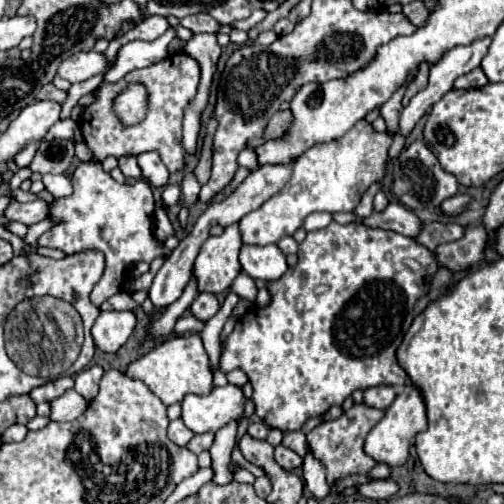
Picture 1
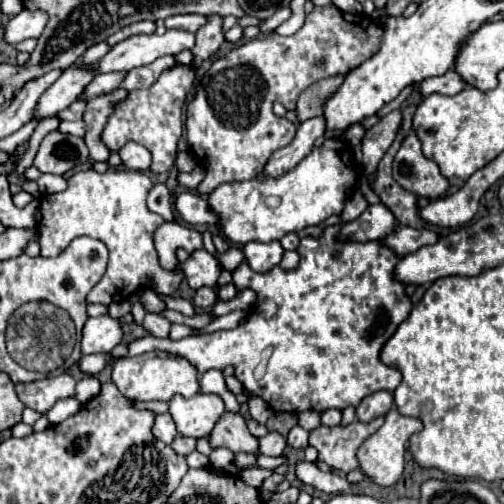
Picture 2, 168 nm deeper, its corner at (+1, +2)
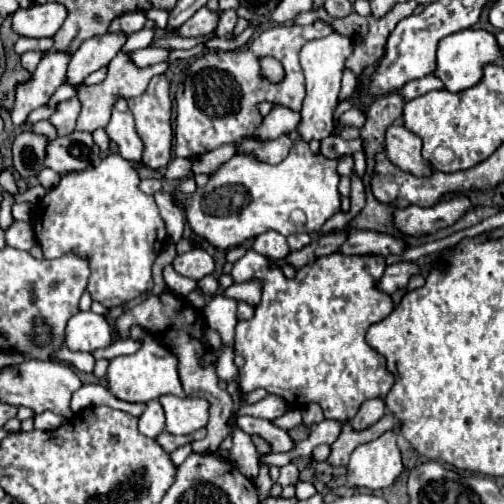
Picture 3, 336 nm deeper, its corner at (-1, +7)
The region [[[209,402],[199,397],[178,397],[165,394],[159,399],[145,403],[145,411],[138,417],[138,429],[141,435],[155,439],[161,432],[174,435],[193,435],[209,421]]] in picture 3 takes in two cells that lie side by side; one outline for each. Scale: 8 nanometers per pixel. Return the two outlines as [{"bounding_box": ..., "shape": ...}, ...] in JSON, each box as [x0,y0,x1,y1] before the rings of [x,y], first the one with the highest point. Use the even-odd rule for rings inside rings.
[{"bounding_box":[159,394,209,435],"shape":[[[165,394],[159,397],[165,415],[164,432],[174,435],[193,435],[209,421],[209,402],[199,397],[178,397]]]},{"bounding_box":[138,399,165,439],"shape":[[[158,399],[145,403],[145,411],[138,417],[138,429],[141,435],[155,439],[164,432],[165,415]]]}]

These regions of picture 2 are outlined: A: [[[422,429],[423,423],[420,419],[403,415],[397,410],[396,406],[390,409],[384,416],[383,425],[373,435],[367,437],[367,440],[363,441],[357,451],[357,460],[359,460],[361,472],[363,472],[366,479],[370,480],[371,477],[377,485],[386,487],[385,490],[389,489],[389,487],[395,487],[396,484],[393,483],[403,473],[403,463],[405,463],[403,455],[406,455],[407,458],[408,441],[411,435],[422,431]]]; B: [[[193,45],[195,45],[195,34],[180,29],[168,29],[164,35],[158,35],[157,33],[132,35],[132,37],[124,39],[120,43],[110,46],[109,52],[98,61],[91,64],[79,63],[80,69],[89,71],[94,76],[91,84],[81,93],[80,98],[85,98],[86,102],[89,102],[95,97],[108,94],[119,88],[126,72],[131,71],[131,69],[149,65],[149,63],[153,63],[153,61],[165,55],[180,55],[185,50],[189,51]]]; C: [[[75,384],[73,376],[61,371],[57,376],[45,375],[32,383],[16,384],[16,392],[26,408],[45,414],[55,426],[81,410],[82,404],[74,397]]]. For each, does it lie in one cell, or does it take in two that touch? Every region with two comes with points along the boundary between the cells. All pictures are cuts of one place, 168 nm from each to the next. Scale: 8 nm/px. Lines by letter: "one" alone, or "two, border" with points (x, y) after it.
A: one
B: two, border (125, 72), (103, 72), (94, 76)
C: two, border (73, 396), (59, 398), (43, 413)

